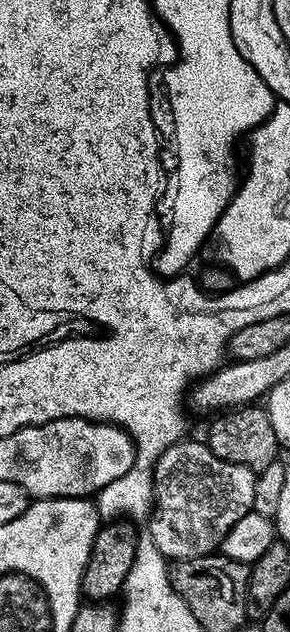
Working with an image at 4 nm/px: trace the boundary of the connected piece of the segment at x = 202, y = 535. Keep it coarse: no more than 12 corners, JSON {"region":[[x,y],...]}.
{"region":[[203,440],[153,470],[151,545],[215,554],[253,512],[257,470]]}

